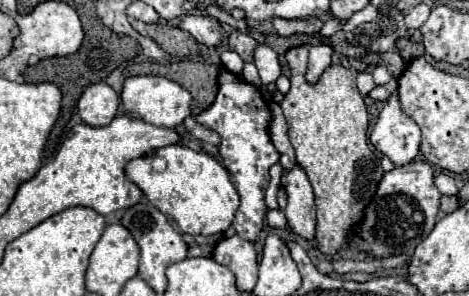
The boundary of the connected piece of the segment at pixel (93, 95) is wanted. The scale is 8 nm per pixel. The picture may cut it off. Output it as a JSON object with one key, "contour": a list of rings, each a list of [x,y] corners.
{"contour":[[[105,82],[89,84],[77,102],[77,112],[87,126],[105,126],[115,118],[119,96]]]}

